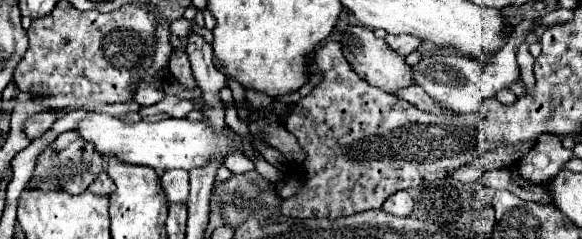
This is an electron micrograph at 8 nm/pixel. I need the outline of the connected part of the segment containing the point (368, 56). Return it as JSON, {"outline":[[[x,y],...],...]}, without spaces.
{"outline":[[[354,25],[348,27],[346,33],[342,35],[342,51],[346,55],[346,61],[354,67],[354,71],[368,81],[372,87],[378,87],[386,93],[396,95],[400,89],[410,87],[414,83],[412,79],[412,67],[406,65],[404,57],[400,57],[396,51],[392,51],[384,39],[378,39],[372,29],[362,27],[362,25]]]}

